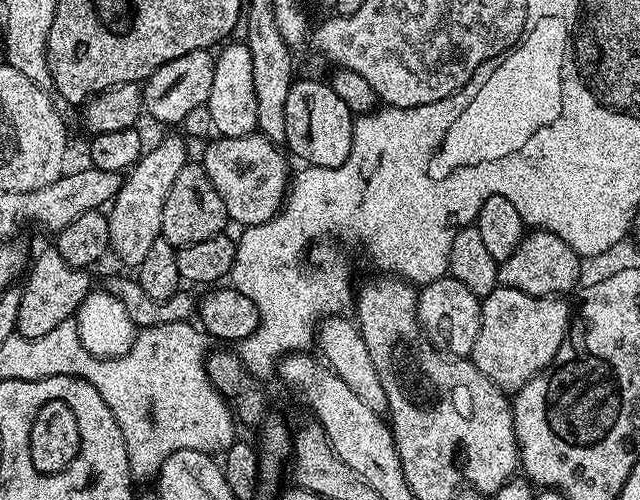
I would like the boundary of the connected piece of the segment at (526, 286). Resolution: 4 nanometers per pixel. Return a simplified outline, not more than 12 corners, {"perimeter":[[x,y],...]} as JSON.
{"perimeter":[[526,232],[497,266],[500,288],[569,295],[582,258],[559,235]]}

